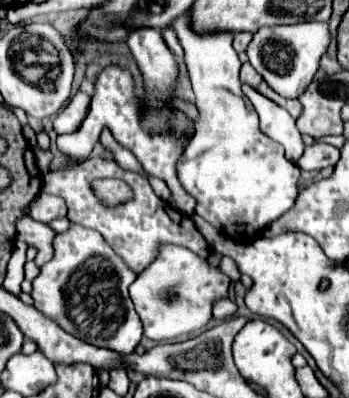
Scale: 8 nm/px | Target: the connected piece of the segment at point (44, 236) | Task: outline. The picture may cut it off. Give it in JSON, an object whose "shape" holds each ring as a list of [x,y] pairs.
{"shape":[[[22,216],[16,224],[16,230],[18,230],[18,240],[36,248],[36,258],[34,258],[36,266],[44,266],[48,260],[52,260],[52,252],[54,252],[52,244],[56,232],[48,224],[36,222],[30,216]]]}

